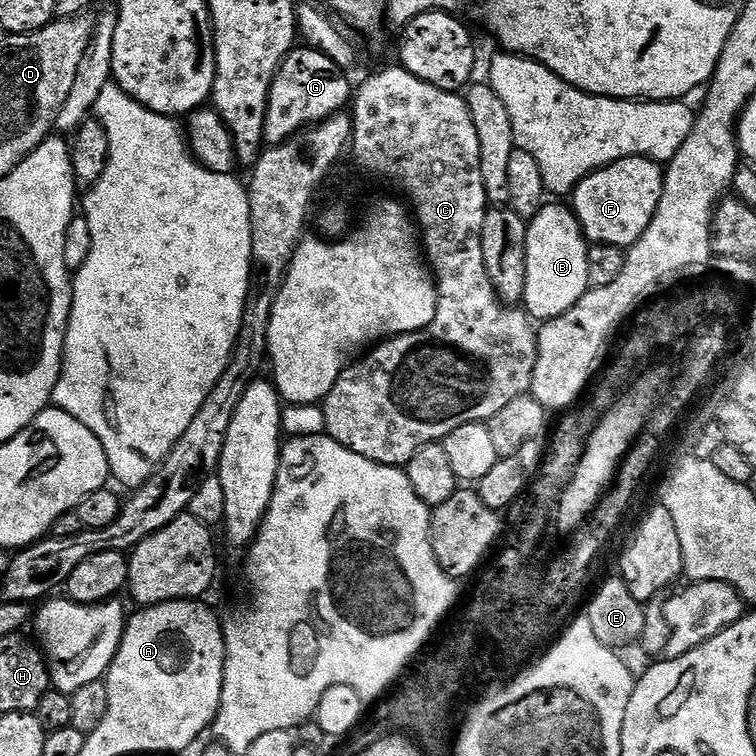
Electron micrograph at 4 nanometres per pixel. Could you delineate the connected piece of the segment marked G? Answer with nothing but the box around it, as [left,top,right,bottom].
[264,46,354,145]

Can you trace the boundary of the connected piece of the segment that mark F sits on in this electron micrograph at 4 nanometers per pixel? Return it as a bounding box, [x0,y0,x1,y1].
[570,156,665,250]

